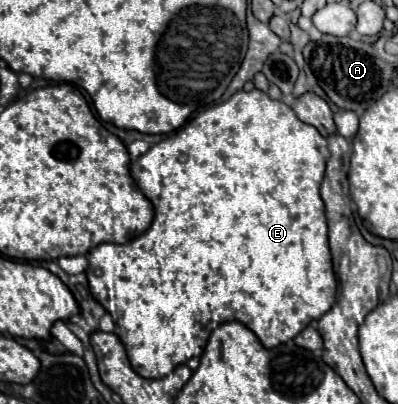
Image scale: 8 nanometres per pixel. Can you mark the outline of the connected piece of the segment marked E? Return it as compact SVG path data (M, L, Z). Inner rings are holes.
M242 90L242 92L236 92L224 104L212 106L204 110L202 114L198 114L184 128L176 130L174 136L164 138L162 142L154 144L146 154L142 154L130 166L132 178L136 180L138 188L144 192L144 196L152 202L156 210L152 226L128 244L100 244L92 252L88 252L86 258L90 266L86 270L86 276L88 276L92 296L112 316L116 324L114 334L124 344L132 368L142 378L164 378L176 366L186 364L194 356L200 356L204 352L210 332L218 328L220 324L238 320L260 338L264 348L276 348L278 344L292 340L312 320L324 316L332 308L338 284L336 284L336 276L332 270L332 258L328 250L328 228L326 228L326 216L324 216L324 202L320 198L320 182L324 178L324 168L326 168L328 158L330 158L328 142L318 134L314 126L300 122L292 108L288 108L280 100L268 98L268 94L260 90L252 90L252 92Z

